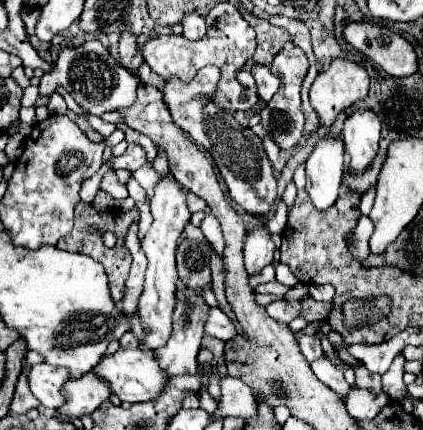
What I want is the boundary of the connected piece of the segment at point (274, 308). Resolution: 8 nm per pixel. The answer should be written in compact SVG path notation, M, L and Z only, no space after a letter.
M275 300L275 302L267 304L265 310L267 310L267 314L271 314L271 318L275 318L277 322L289 322L289 320L293 320L293 318L299 316L301 304L299 304L299 302Z

